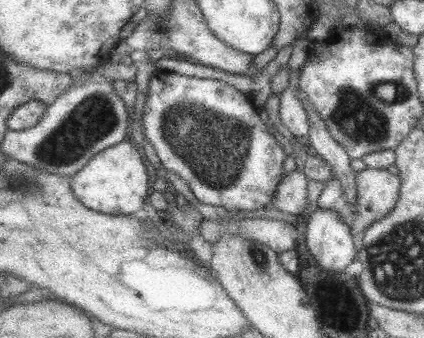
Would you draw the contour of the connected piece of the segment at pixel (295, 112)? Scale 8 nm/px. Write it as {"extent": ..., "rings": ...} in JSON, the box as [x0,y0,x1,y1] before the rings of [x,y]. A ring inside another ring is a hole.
{"extent":[278,68,307,137],"rings":[[[289,68],[289,84],[286,89],[278,95],[278,115],[282,125],[295,137],[307,134],[306,112],[303,110],[300,100],[296,98],[298,89],[297,72]]]}

